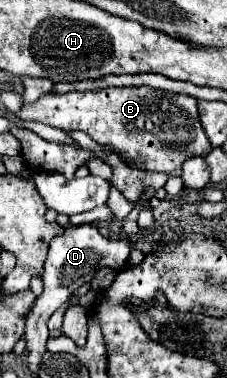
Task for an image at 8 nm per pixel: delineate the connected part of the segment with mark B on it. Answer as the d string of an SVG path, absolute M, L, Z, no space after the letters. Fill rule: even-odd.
M109 87L103 91L69 91L65 95L43 95L33 105L23 105L19 111L21 119L41 121L45 125L63 129L63 131L85 131L93 141L99 145L105 145L119 153L127 167L131 169L143 169L143 171L161 171L171 173L179 169L189 157L205 157L211 151L211 143L201 127L199 115L197 115L197 99L189 95L177 95L169 91L157 91L147 93L143 87Z

